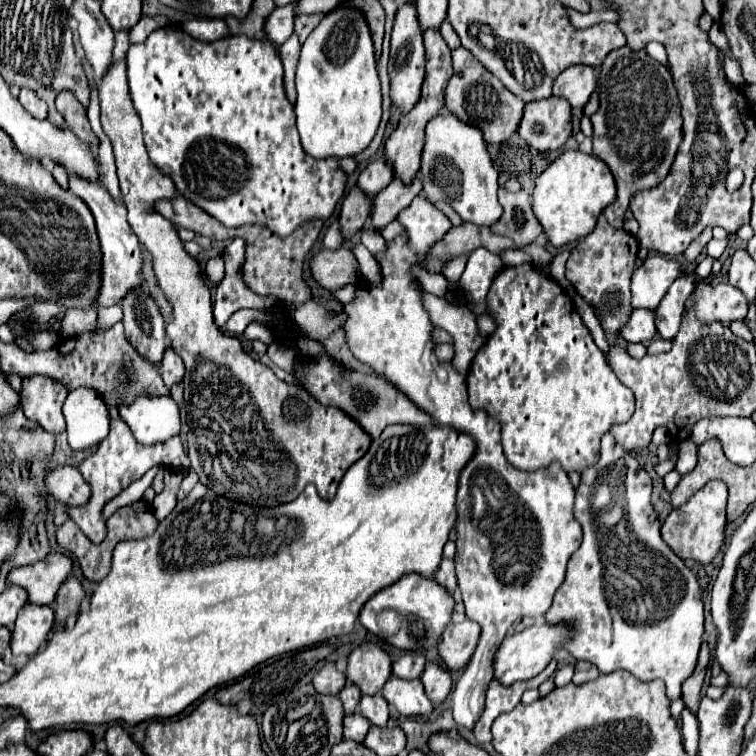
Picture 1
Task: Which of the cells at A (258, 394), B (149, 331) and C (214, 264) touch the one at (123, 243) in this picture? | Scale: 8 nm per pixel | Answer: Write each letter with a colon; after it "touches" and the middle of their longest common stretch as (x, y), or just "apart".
A: touches (129, 224)
B: touches (128, 291)
C: apart

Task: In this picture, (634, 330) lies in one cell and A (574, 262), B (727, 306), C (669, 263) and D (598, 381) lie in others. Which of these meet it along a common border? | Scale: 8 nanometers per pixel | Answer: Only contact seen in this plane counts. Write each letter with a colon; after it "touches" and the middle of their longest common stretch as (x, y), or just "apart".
A: touches (627, 322)
B: apart
C: touches (644, 308)
D: apart

